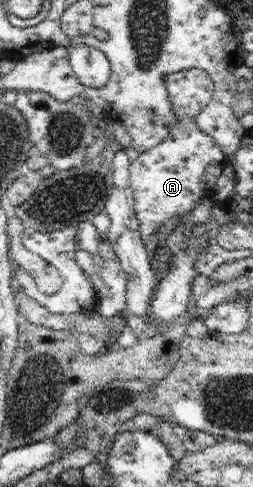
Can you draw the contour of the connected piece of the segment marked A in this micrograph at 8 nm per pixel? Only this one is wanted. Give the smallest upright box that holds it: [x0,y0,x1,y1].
[129,68,228,242]

